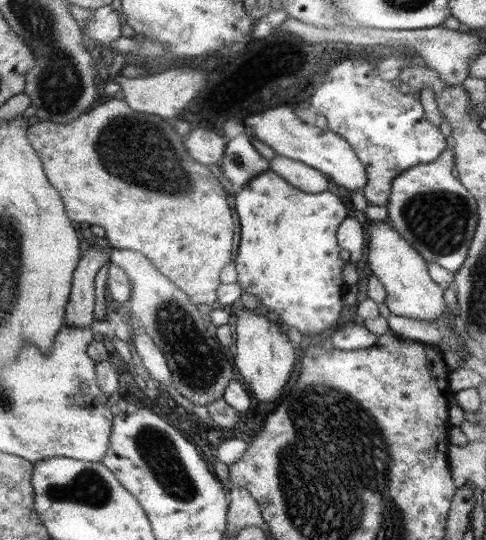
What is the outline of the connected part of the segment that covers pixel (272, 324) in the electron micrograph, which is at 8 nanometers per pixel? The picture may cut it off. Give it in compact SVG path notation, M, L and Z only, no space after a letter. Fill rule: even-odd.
M237 310L235 322L235 353L232 360L234 367L240 375L240 380L245 385L250 397L257 402L273 403L283 389L293 363L295 363L295 347L289 341L288 333L282 333L279 324L269 315L254 315L249 310Z

